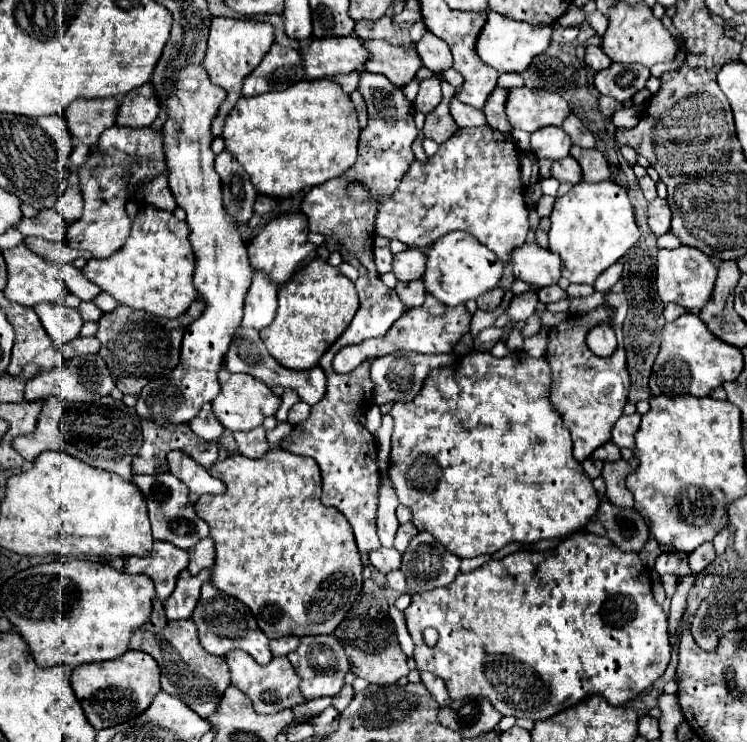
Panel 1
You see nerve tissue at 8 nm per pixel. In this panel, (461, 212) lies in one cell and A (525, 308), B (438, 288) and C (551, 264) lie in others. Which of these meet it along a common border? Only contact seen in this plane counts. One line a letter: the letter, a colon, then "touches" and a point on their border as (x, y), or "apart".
A: apart
B: touches (475, 239)
C: touches (512, 253)

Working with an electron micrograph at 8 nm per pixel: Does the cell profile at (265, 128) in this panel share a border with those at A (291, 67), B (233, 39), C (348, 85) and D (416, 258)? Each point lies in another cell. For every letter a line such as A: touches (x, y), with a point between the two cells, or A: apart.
A: touches (275, 90)
B: touches (227, 116)
C: touches (338, 85)
D: apart

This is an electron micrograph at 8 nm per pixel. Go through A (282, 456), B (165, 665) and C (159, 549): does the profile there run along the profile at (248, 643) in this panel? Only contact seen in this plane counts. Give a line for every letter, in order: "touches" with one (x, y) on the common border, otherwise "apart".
A: touches (245, 605)
B: touches (200, 643)
C: apart

